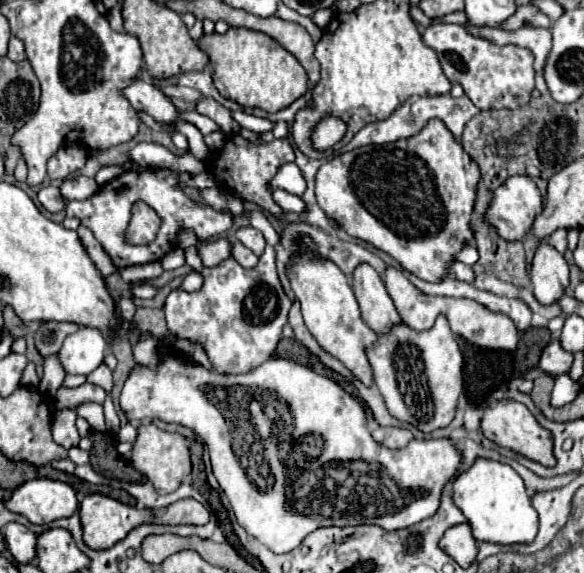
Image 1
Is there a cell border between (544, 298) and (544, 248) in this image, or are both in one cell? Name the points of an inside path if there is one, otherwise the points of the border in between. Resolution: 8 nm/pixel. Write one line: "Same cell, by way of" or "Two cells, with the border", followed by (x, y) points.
Same cell, by way of (549, 273)

